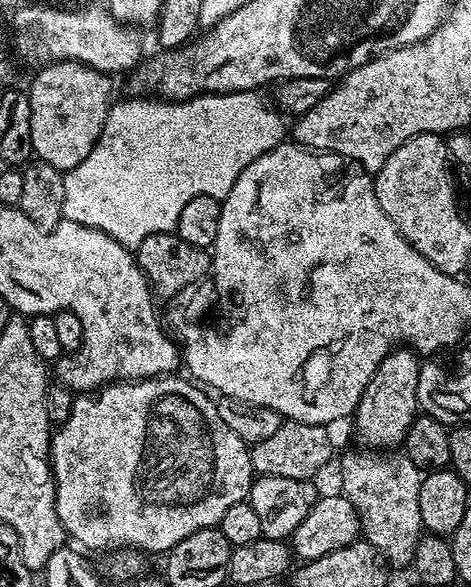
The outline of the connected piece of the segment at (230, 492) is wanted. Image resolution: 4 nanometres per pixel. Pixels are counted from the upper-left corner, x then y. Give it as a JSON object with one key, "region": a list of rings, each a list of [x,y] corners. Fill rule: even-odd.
{"region":[[[161,376],[158,378],[141,378],[139,380],[117,380],[95,391],[84,392],[74,400],[74,408],[65,422],[59,423],[58,429],[52,435],[50,443],[50,461],[52,478],[56,482],[56,507],[58,520],[62,520],[62,528],[69,539],[72,538],[85,551],[116,550],[131,548],[137,552],[144,550],[160,550],[166,552],[178,544],[178,540],[186,540],[190,532],[198,532],[207,526],[219,527],[222,515],[233,504],[245,501],[252,490],[254,471],[249,443],[242,441],[222,420],[216,411],[216,402],[208,399],[209,395],[195,381],[187,377]]]}

